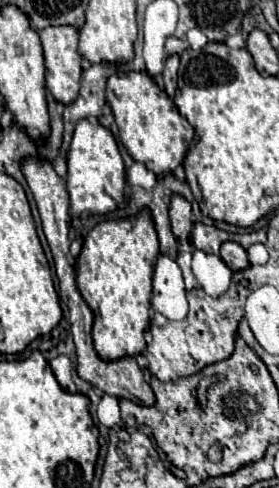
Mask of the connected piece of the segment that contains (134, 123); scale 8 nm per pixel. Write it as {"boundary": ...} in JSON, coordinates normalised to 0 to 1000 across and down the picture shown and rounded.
{"boundary":[[[520,148],[398,156],[384,168],[384,209],[427,262],[427,283],[484,332],[520,336],[563,365],[613,357],[656,336],[663,311],[699,279],[692,258],[627,225],[620,205],[570,184],[556,164]]]}

